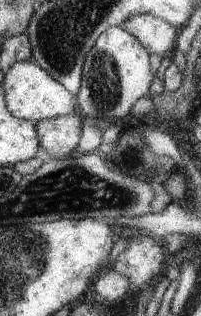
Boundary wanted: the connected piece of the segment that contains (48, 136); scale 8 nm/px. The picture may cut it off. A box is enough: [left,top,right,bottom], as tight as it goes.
[35,114,81,159]

